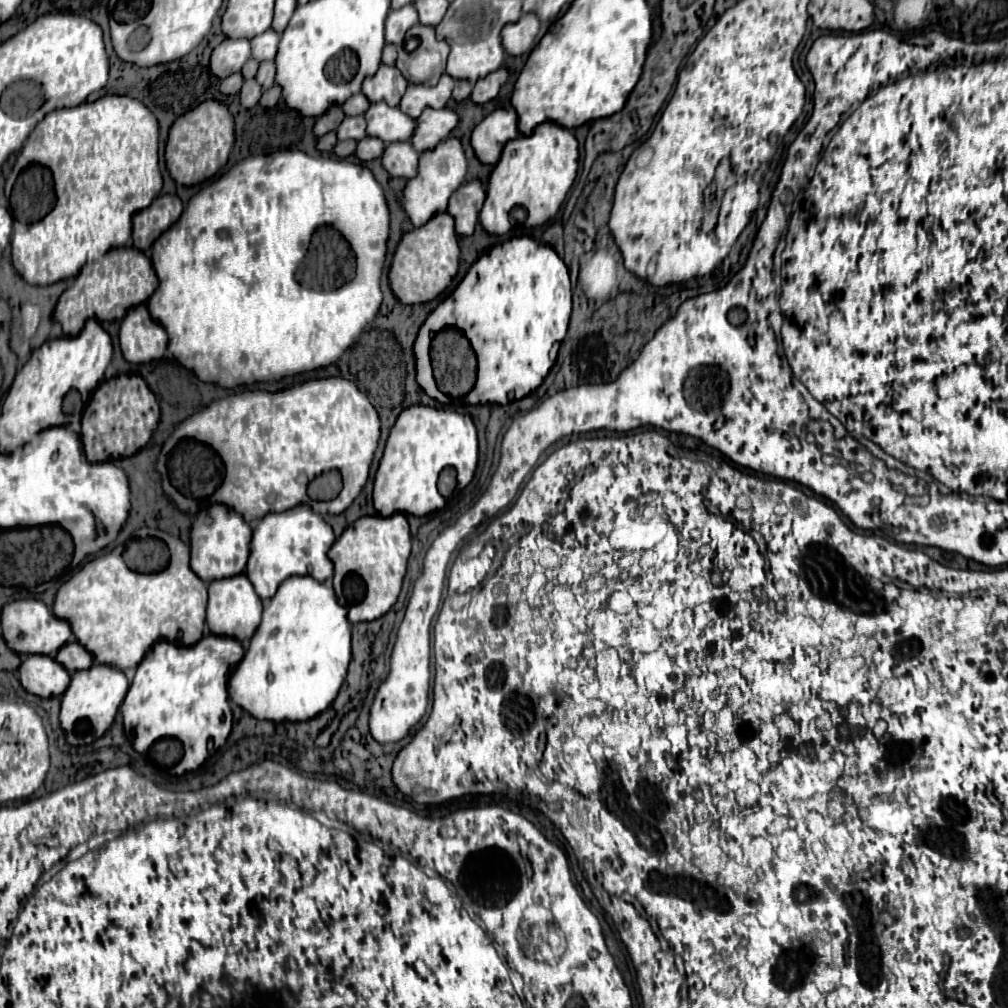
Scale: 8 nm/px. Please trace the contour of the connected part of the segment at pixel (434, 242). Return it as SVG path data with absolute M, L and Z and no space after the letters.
M448 213L434 215L426 225L406 233L400 239L400 245L394 253L392 267L390 267L390 287L394 295L406 303L426 303L438 297L456 277L460 263L460 247L454 233L454 219L450 219Z

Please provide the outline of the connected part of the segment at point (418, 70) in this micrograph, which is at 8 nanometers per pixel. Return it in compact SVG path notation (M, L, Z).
M414 25L410 31L412 37L418 39L418 47L408 53L404 47L396 59L396 67L406 75L410 83L418 85L434 85L446 69L446 57L450 47L446 41L438 41L432 27Z

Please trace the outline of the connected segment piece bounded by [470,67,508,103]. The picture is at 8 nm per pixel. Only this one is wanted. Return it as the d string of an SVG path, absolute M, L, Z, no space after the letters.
M500 67L498 71L492 71L490 75L478 79L478 83L474 85L474 91L472 91L470 99L474 103L488 103L488 101L492 101L498 95L500 87L506 83L506 79L508 79L506 67Z

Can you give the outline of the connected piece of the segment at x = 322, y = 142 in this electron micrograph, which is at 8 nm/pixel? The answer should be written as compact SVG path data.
M330 131L330 133L326 133L324 137L318 139L318 145L316 145L316 147L318 147L318 151L322 151L322 153L330 153L330 151L334 149L336 141L338 141L338 139L336 139L336 133Z

